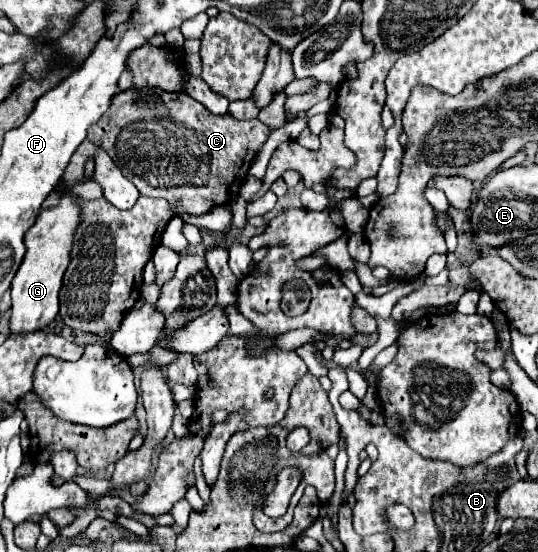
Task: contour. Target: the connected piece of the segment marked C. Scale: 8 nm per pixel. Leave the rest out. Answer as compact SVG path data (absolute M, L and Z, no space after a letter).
M125 90L113 96L109 112L105 112L105 116L89 128L87 138L93 144L99 144L113 158L117 168L123 170L123 176L127 176L143 196L165 198L173 206L179 200L189 214L205 214L219 204L229 204L237 196L239 184L243 184L255 152L265 144L269 134L271 130L257 118L235 120L231 114L213 116L203 104L185 94L171 94L163 90Z

